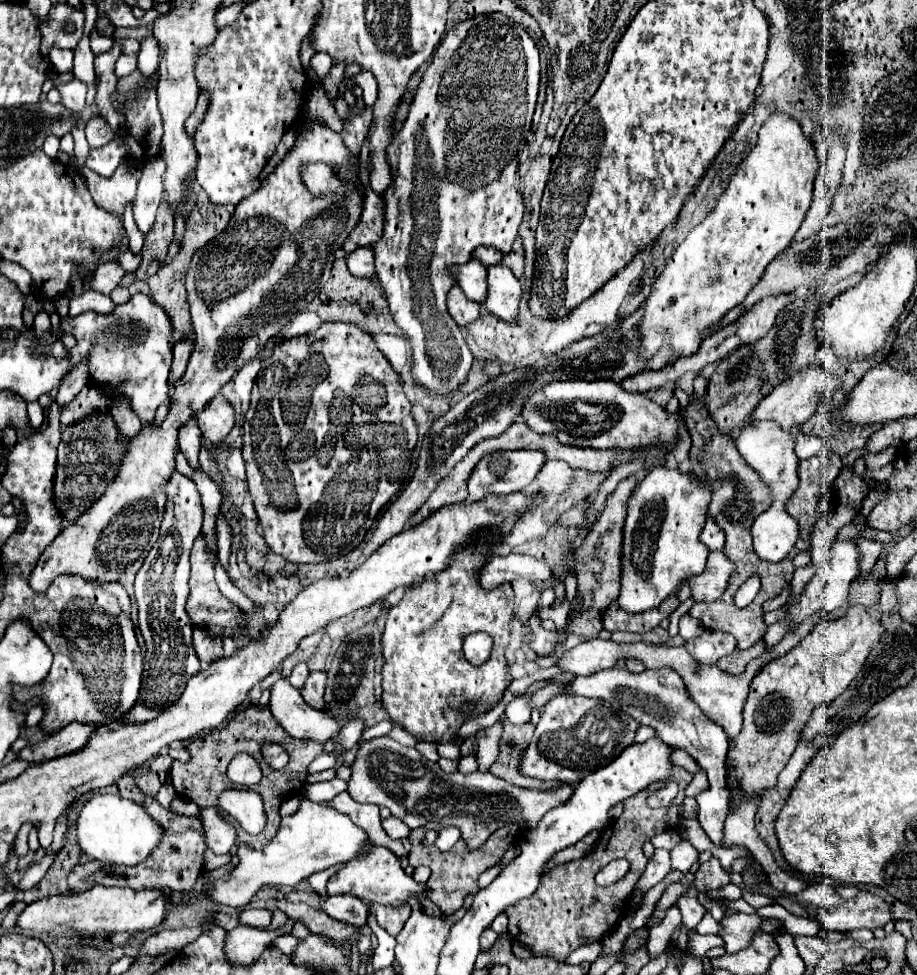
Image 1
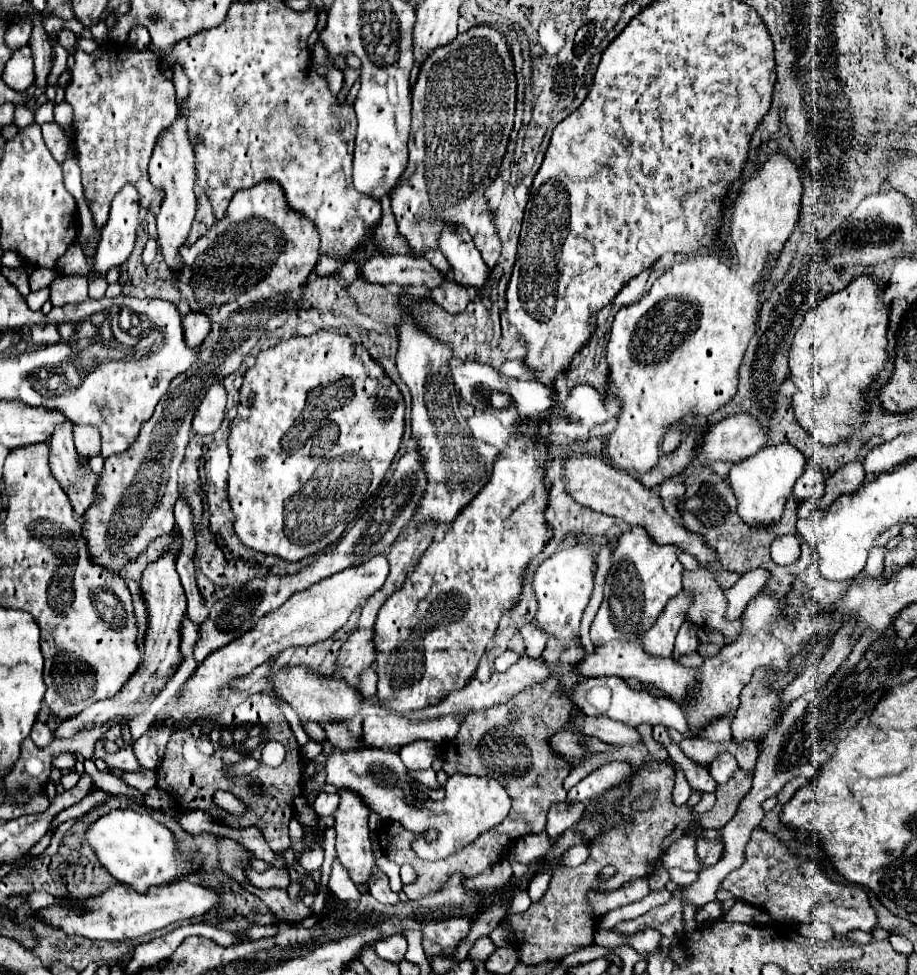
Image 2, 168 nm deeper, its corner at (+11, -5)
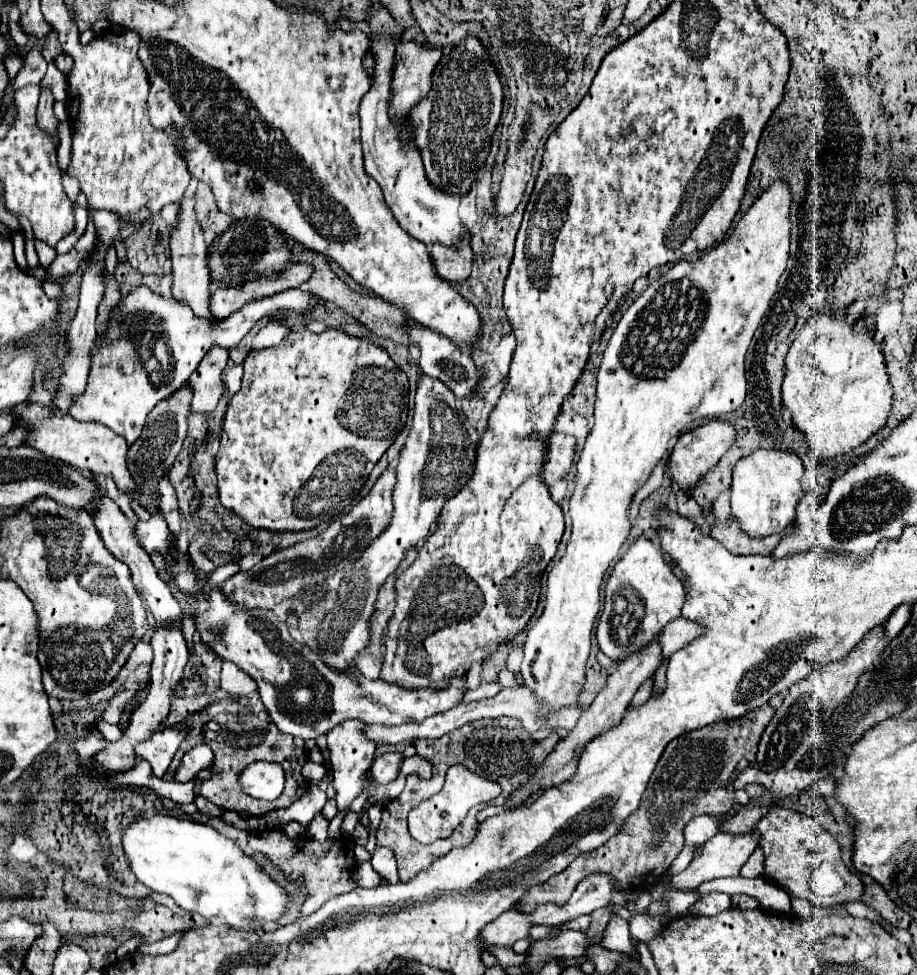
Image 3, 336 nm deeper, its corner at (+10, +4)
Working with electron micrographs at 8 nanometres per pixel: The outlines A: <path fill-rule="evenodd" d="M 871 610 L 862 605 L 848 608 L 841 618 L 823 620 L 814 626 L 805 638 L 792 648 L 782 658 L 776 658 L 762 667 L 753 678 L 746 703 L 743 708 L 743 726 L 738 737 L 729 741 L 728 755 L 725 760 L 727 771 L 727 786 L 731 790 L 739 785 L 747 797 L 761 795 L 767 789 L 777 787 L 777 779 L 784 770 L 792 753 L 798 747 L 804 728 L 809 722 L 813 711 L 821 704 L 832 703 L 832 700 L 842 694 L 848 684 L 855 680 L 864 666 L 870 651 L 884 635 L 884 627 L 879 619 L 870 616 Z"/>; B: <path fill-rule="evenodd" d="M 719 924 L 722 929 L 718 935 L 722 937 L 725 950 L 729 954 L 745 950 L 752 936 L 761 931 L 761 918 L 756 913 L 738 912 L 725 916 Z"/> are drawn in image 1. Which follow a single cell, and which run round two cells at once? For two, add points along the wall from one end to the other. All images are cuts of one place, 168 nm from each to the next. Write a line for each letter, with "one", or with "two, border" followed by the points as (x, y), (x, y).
A: one
B: one

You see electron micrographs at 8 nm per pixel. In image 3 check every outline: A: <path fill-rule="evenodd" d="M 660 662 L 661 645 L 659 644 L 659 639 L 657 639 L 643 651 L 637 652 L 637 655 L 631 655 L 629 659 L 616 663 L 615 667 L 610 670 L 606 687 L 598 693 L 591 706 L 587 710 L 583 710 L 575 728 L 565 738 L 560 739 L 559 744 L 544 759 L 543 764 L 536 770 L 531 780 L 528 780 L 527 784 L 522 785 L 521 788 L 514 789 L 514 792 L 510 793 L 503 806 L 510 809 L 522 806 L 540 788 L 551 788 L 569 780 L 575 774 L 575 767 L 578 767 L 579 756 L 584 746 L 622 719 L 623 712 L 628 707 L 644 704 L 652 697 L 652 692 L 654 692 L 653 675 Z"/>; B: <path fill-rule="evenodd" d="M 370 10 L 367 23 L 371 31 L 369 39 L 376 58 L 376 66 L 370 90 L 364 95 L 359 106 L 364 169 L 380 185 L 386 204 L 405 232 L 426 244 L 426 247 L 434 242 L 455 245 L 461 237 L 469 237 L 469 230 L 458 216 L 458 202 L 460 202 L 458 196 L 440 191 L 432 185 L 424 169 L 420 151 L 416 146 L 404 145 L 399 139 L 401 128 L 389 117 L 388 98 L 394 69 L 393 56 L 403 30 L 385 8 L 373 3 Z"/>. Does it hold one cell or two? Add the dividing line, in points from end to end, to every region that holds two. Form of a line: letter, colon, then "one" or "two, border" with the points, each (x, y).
A: two, border (652, 675), (637, 688), (629, 706)
B: one

